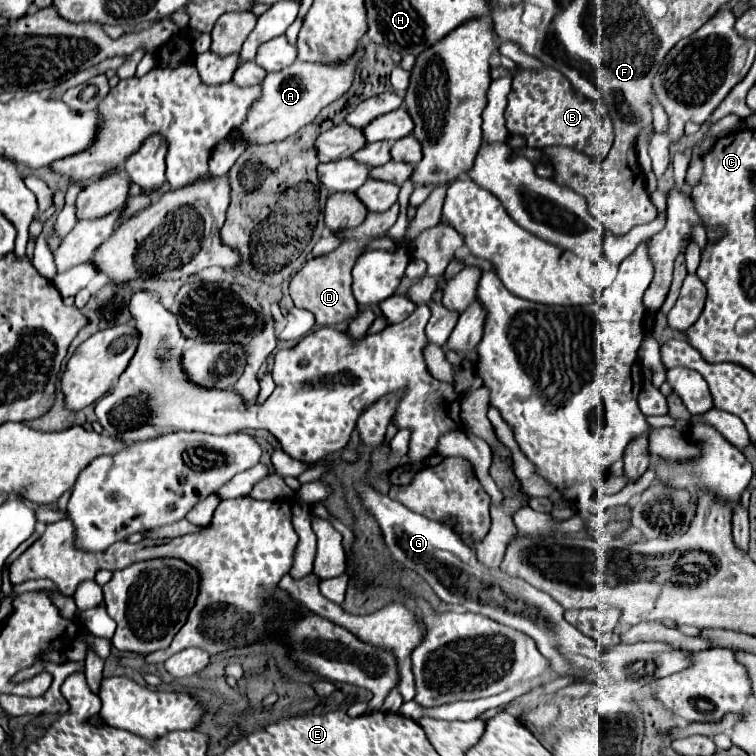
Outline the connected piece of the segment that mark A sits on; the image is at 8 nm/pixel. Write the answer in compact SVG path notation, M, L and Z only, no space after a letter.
M354 56L340 64L304 64L294 62L288 68L278 72L268 72L262 82L260 98L250 106L246 120L240 124L238 130L232 132L232 138L242 140L246 146L280 142L298 132L302 126L310 124L322 108L338 100L352 84L356 60Z

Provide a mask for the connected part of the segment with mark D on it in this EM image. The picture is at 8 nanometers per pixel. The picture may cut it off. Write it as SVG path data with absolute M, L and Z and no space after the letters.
M396 202L392 208L388 208L384 212L368 212L366 220L358 228L332 232L334 236L342 238L342 244L336 250L306 262L304 268L292 278L290 296L294 300L294 306L312 312L316 326L334 326L334 324L346 322L358 314L358 306L356 306L356 300L350 290L350 286L352 286L350 272L352 272L358 256L366 248L366 244L376 238L384 238L388 234L388 230L394 226L394 222L398 218L398 208L400 208L400 204Z

